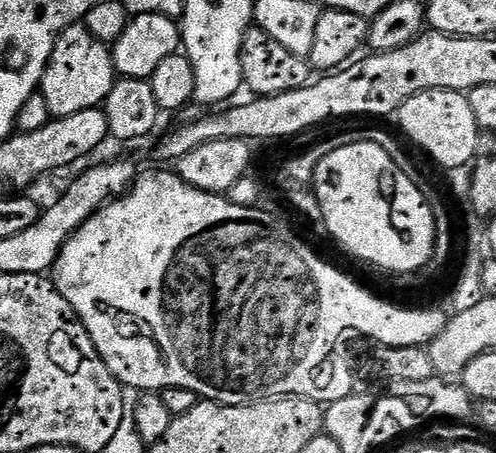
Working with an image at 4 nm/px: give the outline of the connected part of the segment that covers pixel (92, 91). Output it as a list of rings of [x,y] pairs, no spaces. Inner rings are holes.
[[[76,24],[60,32],[43,73],[41,93],[45,96],[52,115],[64,118],[85,112],[85,108],[102,107],[116,81],[112,47],[97,40],[97,36],[89,32],[86,24]]]

